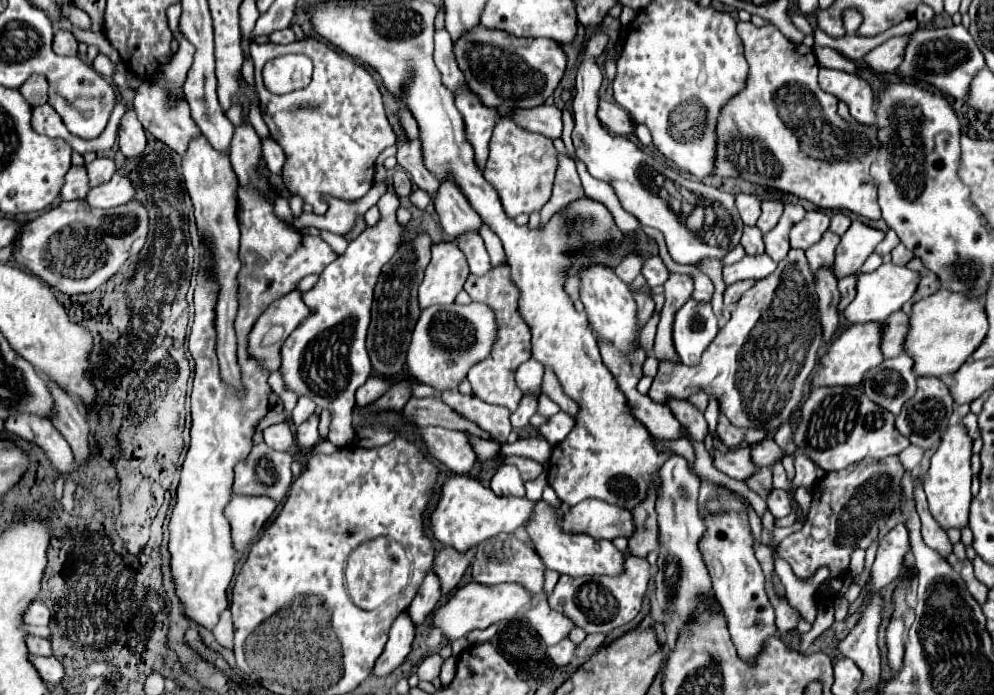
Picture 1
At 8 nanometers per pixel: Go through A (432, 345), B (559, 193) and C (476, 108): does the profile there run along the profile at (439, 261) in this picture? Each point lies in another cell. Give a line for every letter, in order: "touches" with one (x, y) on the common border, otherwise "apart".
A: touches (438, 304)
B: apart
C: apart

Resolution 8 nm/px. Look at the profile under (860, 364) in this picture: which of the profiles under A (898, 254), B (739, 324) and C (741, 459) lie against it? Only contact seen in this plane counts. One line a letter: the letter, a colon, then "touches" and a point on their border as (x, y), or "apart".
A: apart
B: touches (813, 372)
C: apart

